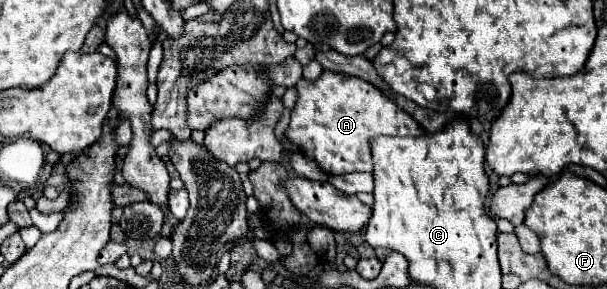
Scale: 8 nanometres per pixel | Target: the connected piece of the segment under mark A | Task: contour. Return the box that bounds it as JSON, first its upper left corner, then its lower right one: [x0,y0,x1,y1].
[285,71,423,175]

